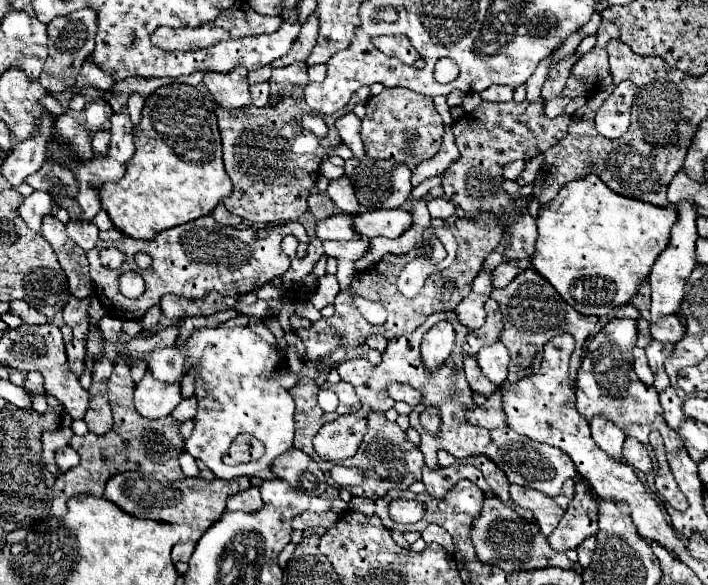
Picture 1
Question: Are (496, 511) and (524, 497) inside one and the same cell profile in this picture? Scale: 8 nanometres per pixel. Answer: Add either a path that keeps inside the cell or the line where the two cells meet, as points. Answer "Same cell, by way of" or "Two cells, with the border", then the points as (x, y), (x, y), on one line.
Two cells, with the border (532, 520), (537, 522), (537, 527), (539, 527), (539, 529), (547, 537)

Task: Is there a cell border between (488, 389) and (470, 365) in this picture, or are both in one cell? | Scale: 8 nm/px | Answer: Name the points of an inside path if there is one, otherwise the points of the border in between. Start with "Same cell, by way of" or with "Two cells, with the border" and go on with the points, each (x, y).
Same cell, by way of (473, 382)

